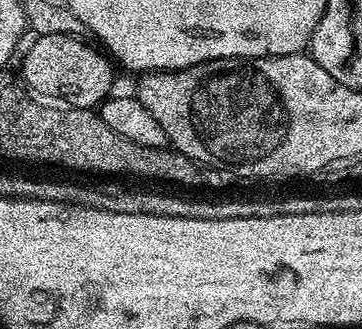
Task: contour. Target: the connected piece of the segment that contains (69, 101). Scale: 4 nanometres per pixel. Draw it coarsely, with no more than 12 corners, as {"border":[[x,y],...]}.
{"border":[[37,36],[19,71],[30,92],[96,109],[114,65],[88,39]]}

